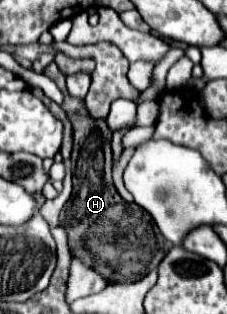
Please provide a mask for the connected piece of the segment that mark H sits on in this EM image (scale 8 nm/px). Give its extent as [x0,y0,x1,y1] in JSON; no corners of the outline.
[45,63,167,283]

